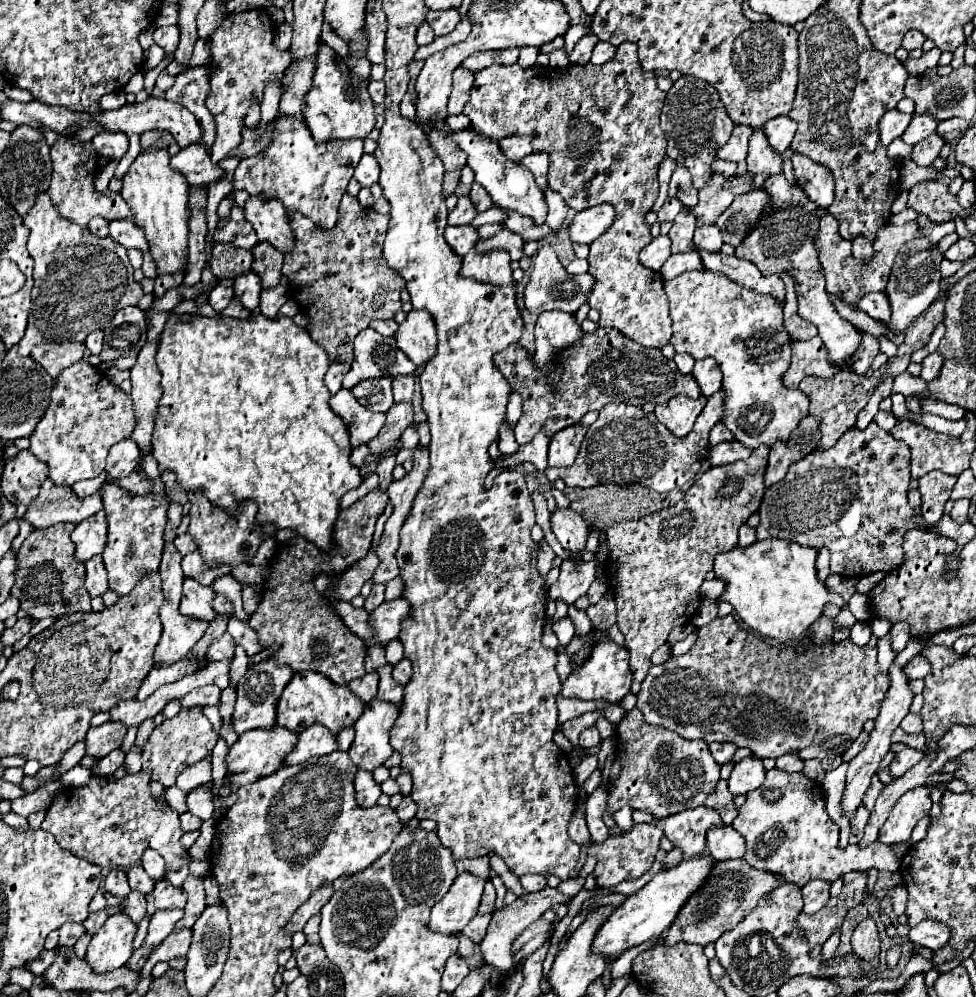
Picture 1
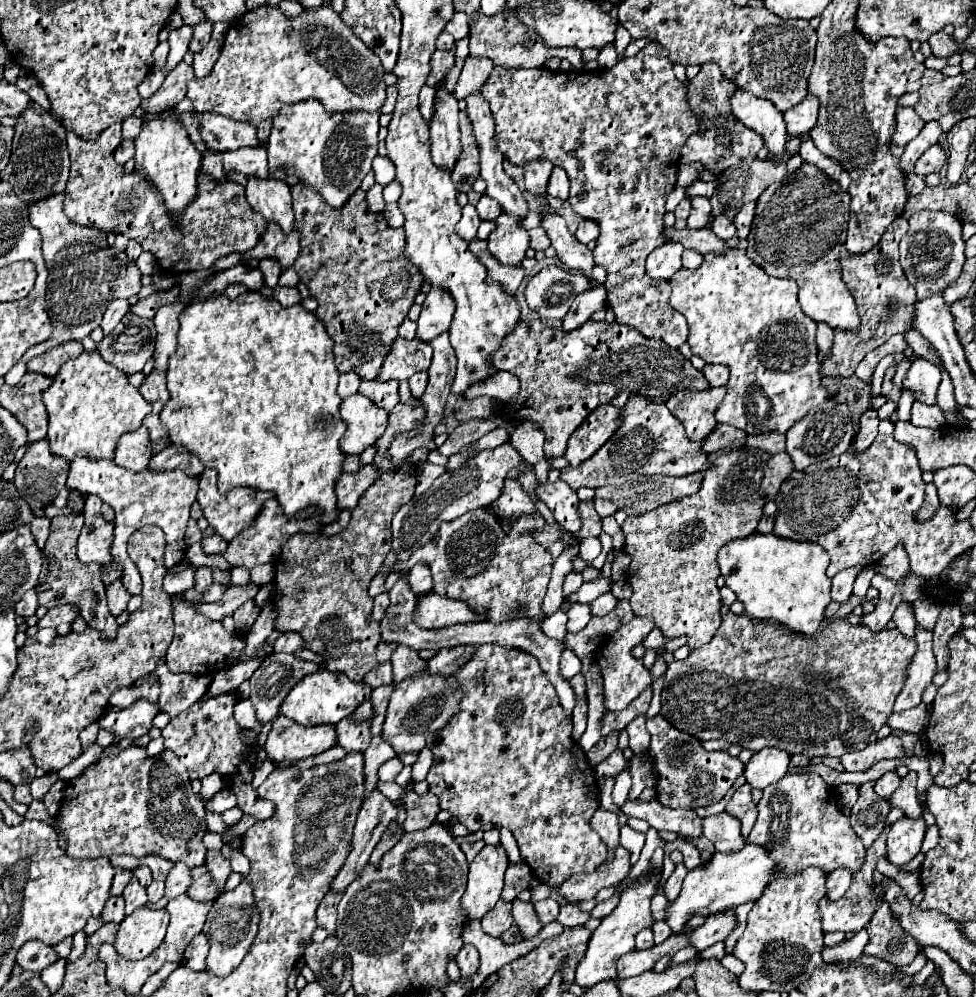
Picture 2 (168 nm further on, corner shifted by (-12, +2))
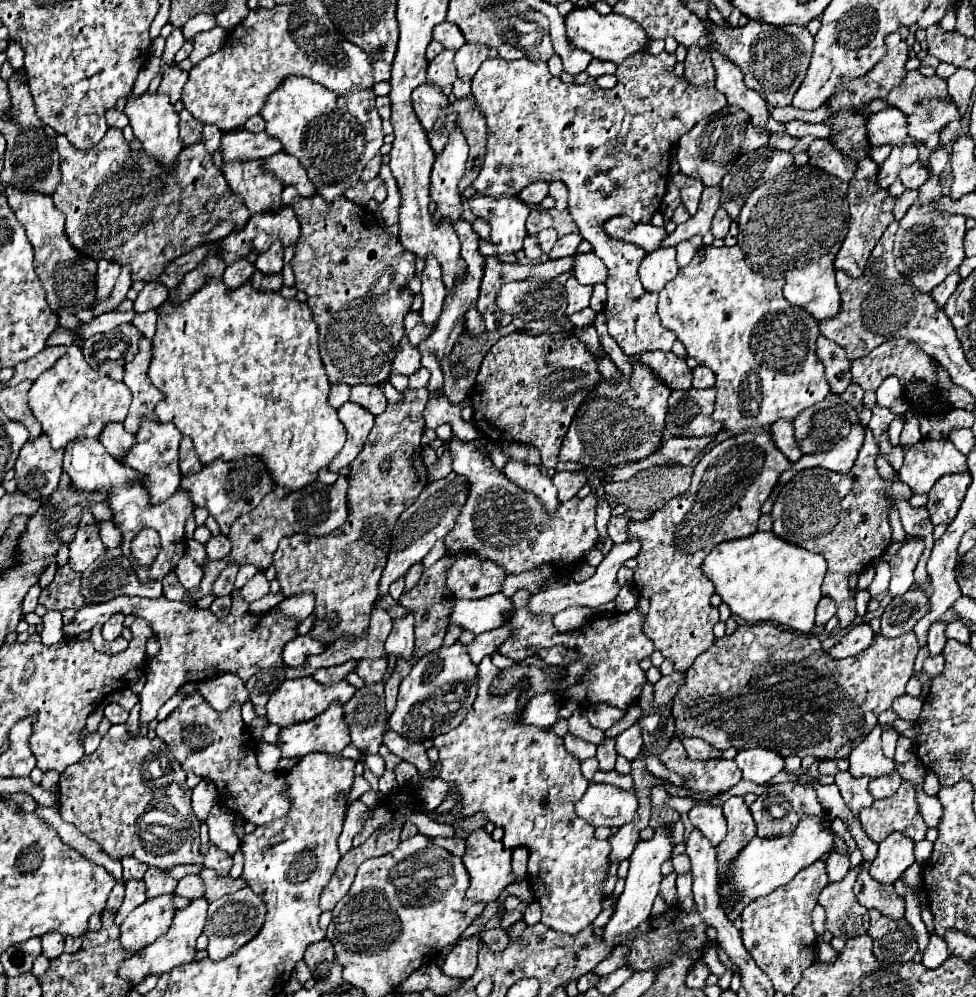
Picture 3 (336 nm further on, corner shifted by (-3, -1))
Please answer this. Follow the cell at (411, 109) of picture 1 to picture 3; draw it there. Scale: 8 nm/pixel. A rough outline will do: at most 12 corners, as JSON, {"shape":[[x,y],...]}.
{"shape":[[422,84],[412,104],[432,150],[444,148],[456,114],[436,86]]}

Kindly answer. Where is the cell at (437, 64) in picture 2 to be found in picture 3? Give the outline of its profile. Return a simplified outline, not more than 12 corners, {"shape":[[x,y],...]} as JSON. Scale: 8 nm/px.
{"shape":[[442,50],[430,66],[426,84],[444,88],[456,80],[454,52]]}

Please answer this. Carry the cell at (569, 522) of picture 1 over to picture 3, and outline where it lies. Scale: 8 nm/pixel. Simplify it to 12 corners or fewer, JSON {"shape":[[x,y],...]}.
{"shape":[[510,460],[504,474],[536,494],[548,514],[558,510],[556,486],[538,466]]}

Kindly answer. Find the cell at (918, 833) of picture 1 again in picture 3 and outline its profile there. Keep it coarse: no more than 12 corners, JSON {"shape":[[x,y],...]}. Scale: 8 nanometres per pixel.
{"shape":[[920,840],[914,844],[916,862],[922,864],[930,858],[932,842]]}

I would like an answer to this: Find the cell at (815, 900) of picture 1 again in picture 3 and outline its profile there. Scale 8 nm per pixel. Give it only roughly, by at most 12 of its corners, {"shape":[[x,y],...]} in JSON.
{"shape":[[830,854],[826,872],[830,882],[840,882],[850,868],[844,854]]}

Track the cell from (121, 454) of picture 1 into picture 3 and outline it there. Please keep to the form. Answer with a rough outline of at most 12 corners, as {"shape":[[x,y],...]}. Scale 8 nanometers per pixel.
{"shape":[[108,424],[100,442],[116,460],[124,460],[136,436],[122,424]]}

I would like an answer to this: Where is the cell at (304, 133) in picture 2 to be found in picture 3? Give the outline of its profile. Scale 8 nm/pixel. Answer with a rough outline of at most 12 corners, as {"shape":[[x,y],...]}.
{"shape":[[288,78],[260,116],[326,202],[382,146],[374,92]]}

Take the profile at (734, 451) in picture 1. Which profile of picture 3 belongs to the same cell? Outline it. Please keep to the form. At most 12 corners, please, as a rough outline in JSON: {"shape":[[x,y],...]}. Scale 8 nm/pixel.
{"shape":[[792,422],[770,426],[774,446],[796,462],[802,454],[792,438]]}

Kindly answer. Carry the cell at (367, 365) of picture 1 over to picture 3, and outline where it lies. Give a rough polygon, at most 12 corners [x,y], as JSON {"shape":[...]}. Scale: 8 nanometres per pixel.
{"shape":[[400,340],[390,374],[410,376],[420,368],[420,352]]}

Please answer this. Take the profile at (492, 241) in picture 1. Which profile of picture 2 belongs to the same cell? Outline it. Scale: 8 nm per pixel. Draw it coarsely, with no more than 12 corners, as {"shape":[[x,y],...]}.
{"shape":[[543,227],[531,229],[531,249],[543,251],[551,245]]}

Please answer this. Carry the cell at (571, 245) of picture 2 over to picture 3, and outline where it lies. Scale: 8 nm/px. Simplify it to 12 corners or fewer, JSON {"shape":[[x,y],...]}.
{"shape":[[596,254],[574,256],[574,278],[594,286],[606,282],[606,266]]}

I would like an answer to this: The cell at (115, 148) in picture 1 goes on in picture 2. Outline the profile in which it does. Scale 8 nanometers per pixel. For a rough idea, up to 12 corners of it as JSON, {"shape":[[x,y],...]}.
{"shape":[[129,115],[123,119],[123,137],[135,139],[141,131],[143,119]]}

